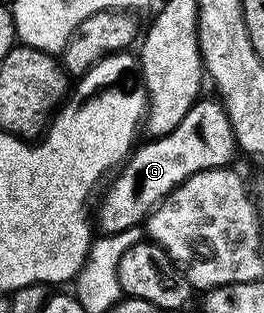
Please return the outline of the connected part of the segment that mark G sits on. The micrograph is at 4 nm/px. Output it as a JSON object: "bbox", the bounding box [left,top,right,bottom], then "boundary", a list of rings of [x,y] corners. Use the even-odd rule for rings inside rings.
{"bbox":[96,99,238,236],"boundary":[[[201,99],[174,132],[149,141],[150,144],[142,144],[129,157],[128,163],[116,176],[118,178],[111,186],[101,210],[99,207],[96,222],[103,235],[114,236],[141,227],[157,206],[186,180],[231,163],[232,154],[238,150],[238,135],[233,132],[223,103],[214,100]]]}

